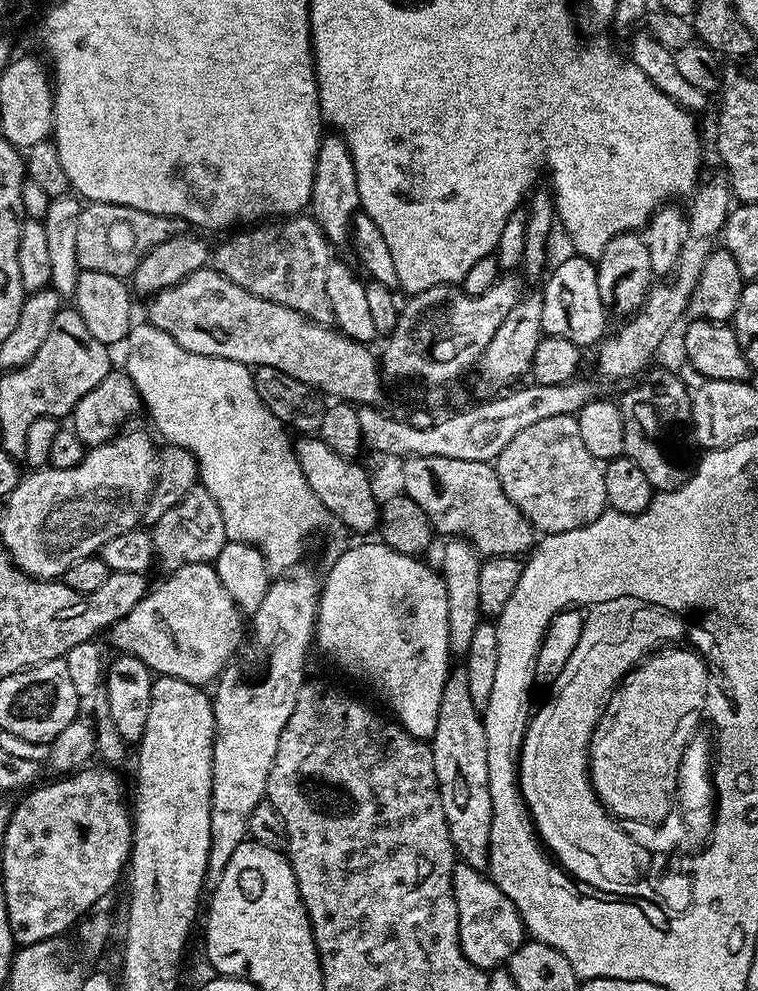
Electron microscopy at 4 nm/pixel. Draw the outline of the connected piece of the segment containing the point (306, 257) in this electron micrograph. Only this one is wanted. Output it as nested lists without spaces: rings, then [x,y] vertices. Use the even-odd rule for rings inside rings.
[[[297,214],[260,222],[233,231],[229,236],[232,237],[222,241],[217,248],[215,245],[210,256],[211,267],[258,298],[278,302],[310,318],[315,324],[328,326],[333,323],[330,300],[326,298],[330,245],[311,215]]]

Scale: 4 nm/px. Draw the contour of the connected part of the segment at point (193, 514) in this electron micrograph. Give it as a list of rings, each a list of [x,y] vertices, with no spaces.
[[[202,486],[190,489],[178,503],[170,506],[170,510],[166,510],[166,514],[162,514],[162,518],[151,525],[150,535],[155,563],[161,564],[165,568],[163,571],[168,574],[187,564],[212,564],[218,558],[222,546],[229,541],[226,526],[222,522],[222,510],[218,510],[218,502],[214,502],[214,498],[210,498],[210,494]]]

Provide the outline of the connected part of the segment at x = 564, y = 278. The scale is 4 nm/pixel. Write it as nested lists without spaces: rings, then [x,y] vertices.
[[[569,255],[569,260],[564,260],[552,273],[547,273],[542,287],[542,330],[546,336],[557,336],[558,338],[570,338],[580,349],[588,350],[599,345],[606,335],[604,327],[608,324],[609,313],[602,306],[602,298],[598,295],[598,274],[596,265],[587,256]]]

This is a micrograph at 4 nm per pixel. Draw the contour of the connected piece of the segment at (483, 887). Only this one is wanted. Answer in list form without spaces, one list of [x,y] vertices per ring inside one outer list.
[[[463,862],[452,866],[452,897],[458,906],[458,938],[462,954],[476,968],[496,970],[508,959],[513,950],[524,943],[526,929],[520,911],[498,890],[498,886],[479,869]]]

